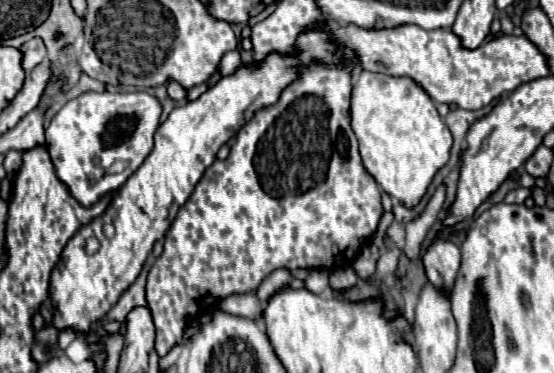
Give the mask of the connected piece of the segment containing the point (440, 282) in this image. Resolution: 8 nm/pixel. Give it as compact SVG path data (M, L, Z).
M434 238L434 242L426 248L422 262L428 280L436 288L450 294L450 286L454 284L454 278L460 268L460 248L454 242Z

